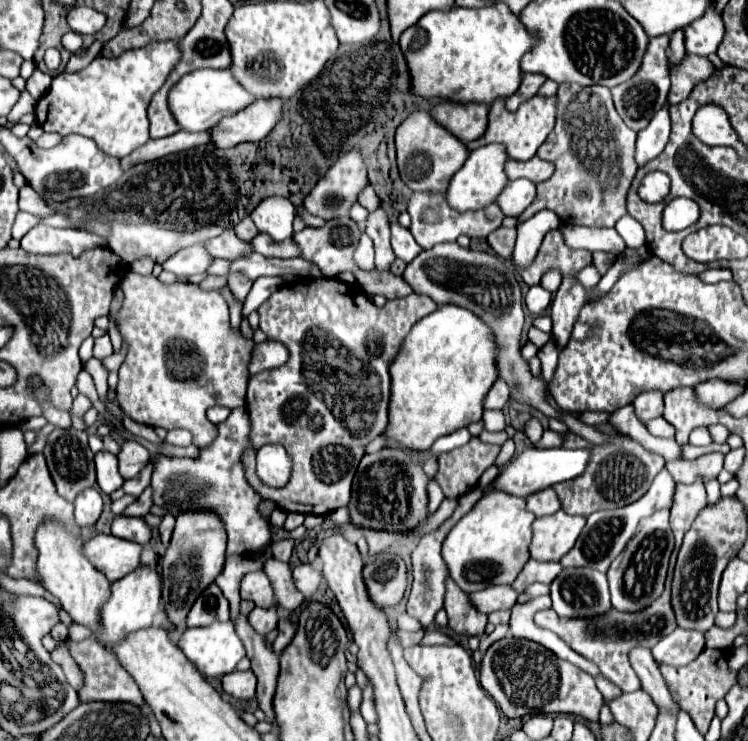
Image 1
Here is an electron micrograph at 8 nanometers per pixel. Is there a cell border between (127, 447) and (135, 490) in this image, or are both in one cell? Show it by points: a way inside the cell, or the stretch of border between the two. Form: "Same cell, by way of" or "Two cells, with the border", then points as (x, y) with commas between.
Two cells, with the border (125, 481), (131, 480), (132, 478), (138, 476), (138, 474), (152, 461)

